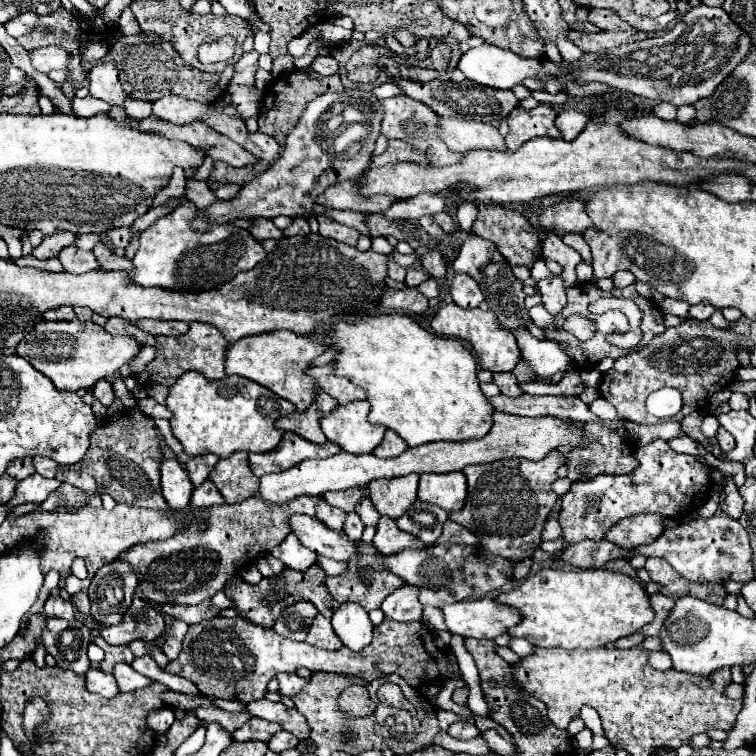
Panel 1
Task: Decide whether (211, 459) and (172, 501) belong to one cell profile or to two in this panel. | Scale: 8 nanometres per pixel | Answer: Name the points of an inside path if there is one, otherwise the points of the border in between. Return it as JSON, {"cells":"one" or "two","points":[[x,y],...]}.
{"cells":"two","points":[[176,458],[179,464],[187,471],[194,487]]}

